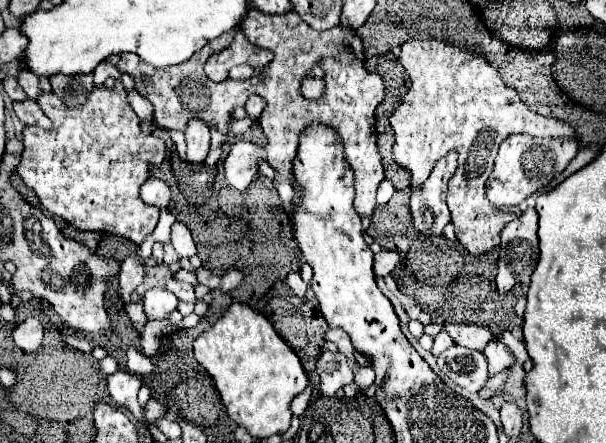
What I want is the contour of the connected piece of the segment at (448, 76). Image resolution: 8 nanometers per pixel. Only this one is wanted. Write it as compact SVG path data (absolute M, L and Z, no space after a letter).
M411 38L403 42L405 50L401 48L399 62L403 70L407 72L411 80L409 92L403 96L401 106L393 110L389 116L389 124L395 132L393 142L393 160L411 172L411 186L423 184L433 170L437 156L447 156L449 150L457 152L457 170L451 176L448 183L446 203L450 210L451 223L455 226L457 240L467 248L469 254L485 254L499 246L501 242L501 230L507 222L521 216L519 208L495 208L487 196L485 196L485 180L491 174L493 160L497 154L499 144L511 136L511 134L529 134L537 138L573 138L579 142L579 148L585 148L583 140L577 136L577 132L571 128L571 124L561 124L559 120L547 120L545 116L529 110L521 96L513 92L513 88L507 88L501 80L499 72L483 58L477 56L465 46L455 46L449 40L437 40L437 38Z

